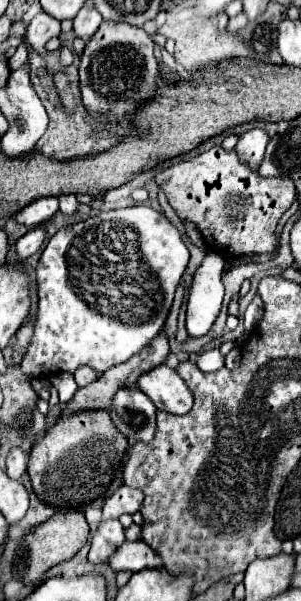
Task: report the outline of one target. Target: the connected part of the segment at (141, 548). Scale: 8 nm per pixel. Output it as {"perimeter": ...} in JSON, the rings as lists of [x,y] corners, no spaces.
{"perimeter":[[[125,542],[117,554],[109,560],[109,566],[115,572],[141,572],[141,570],[151,570],[151,568],[163,568],[161,556],[153,552],[147,544],[139,542]]]}

